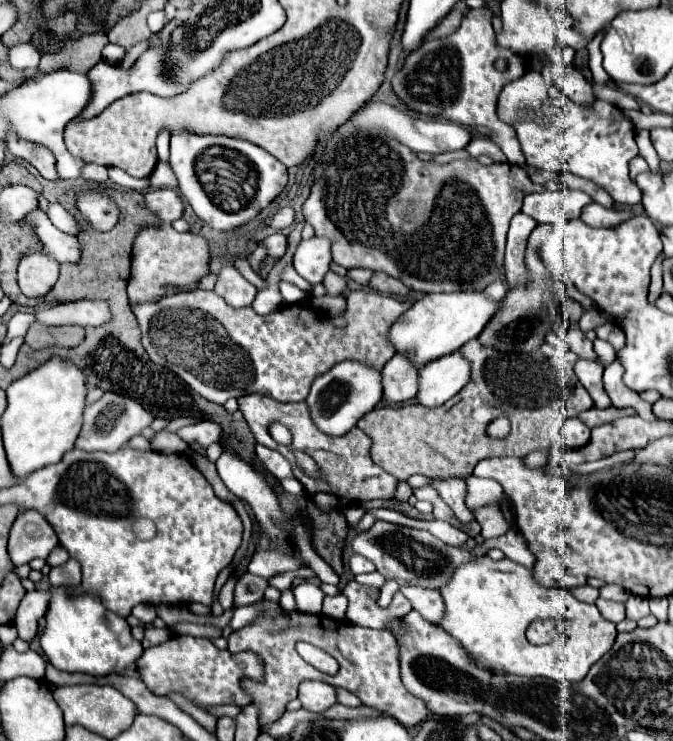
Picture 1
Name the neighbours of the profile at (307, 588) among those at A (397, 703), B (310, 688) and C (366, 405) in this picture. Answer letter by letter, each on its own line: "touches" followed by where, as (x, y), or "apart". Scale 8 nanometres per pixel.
A: touches (308, 613)
B: apart
C: apart

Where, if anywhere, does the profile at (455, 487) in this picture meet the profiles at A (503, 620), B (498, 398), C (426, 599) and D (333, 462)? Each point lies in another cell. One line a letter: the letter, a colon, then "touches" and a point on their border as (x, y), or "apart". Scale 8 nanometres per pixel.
A: apart
B: touches (448, 477)
C: apart
D: apart

